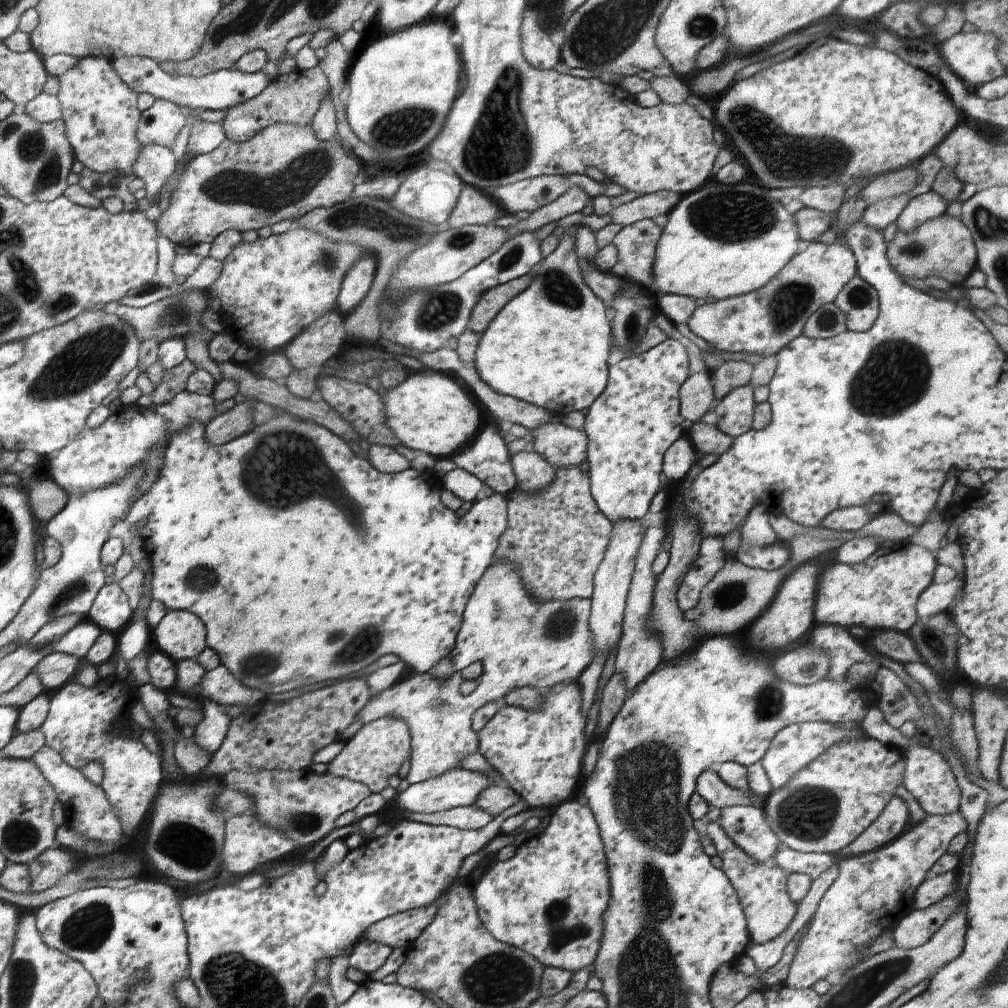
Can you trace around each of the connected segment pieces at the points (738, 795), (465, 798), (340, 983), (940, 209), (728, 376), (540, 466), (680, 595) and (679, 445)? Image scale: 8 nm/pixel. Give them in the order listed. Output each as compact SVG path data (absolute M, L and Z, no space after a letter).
M715 767L706 768L698 780L696 780L695 790L710 807L726 808L736 805L755 806L762 808L765 798L756 796L752 791L742 792L730 788L718 775Z
M452 768L444 774L438 774L434 778L414 783L406 790L398 793L398 808L413 813L441 813L454 807L474 805L480 792L492 785L494 780L488 774L472 772L465 768Z
M350 947L346 948L344 952L340 952L328 966L328 986L330 986L330 992L334 996L337 1006L344 1004L358 990L358 985L348 980L346 976L347 970L350 967L348 958L352 949L353 947Z
M933 189L928 190L924 194L912 197L897 219L897 228L900 232L912 232L912 230L916 230L918 226L924 224L924 222L928 222L932 218L936 219L938 216L945 214L948 204Z
M724 361L722 366L711 373L714 383L714 404L711 410L714 411L716 404L735 388L748 385L753 373L752 364L746 361Z
M534 450L520 451L511 457L517 488L522 492L538 494L554 482L553 466Z
M708 536L706 540L702 540L697 558L677 590L676 602L682 614L697 606L702 588L724 566L725 552L722 546L724 546L722 536Z
M683 434L664 452L662 472L670 480L681 480L697 461L697 453L693 442Z

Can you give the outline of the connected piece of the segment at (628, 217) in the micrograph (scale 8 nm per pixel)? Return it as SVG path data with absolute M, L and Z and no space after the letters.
M662 190L647 195L640 195L628 204L622 204L613 208L609 213L612 216L612 223L626 226L634 224L639 220L652 220L660 214L668 214L676 208L676 204L682 200L683 195L672 190Z

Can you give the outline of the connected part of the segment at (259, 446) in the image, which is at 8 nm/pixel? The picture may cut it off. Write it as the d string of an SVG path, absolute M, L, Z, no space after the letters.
M283 411L281 414L272 417L268 422L262 423L250 431L245 428L238 438L222 446L210 446L210 444L206 444L206 440L204 440L204 424L203 422L194 420L192 424L180 428L174 434L173 440L170 440L170 444L165 448L162 470L158 474L158 479L150 486L150 490L142 498L138 498L135 503L132 503L130 512L125 520L126 524L130 525L130 528L141 523L140 537L143 538L146 546L144 550L146 550L148 559L152 564L152 598L154 600L160 600L169 610L193 612L204 623L206 629L206 646L218 654L221 664L228 668L228 672L232 676L236 676L244 686L253 688L254 690L260 690L260 692L265 690L269 699L279 699L294 694L297 689L303 686L314 686L314 684L322 684L322 682L334 682L334 680L340 680L340 678L348 678L350 674L356 674L356 672L364 670L366 666L370 666L372 662L376 662L384 654L396 654L400 658L400 661L403 661L407 666L412 666L418 673L424 674L424 672L429 672L430 668L434 668L442 658L448 657L448 654L454 650L456 636L462 624L467 602L470 596L472 596L476 584L478 584L482 575L491 565L494 552L498 548L498 539L502 536L504 530L508 528L507 504L505 497L501 494L494 493L492 496L487 496L483 500L476 500L468 512L450 510L441 502L441 491L444 489L442 480L443 477L434 470L418 472L412 467L403 470L401 473L379 472L368 460L357 457L347 442L331 430L328 430L328 428L324 428L324 426L320 426L310 420L302 420L302 418L297 418Z

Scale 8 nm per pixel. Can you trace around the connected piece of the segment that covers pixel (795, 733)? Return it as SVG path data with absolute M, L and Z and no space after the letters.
M824 721L791 724L774 736L772 744L768 747L760 764L764 767L773 790L778 790L778 788L786 786L790 782L790 778L794 778L796 772L806 768L818 756L822 756L828 746L832 746L840 740L858 740L861 735L866 737L860 728L859 730L852 730L852 728L842 728L842 726L834 726L834 723Z

